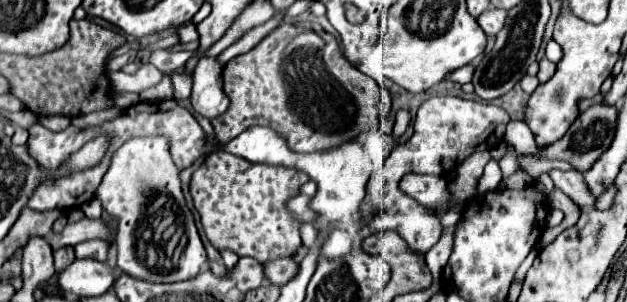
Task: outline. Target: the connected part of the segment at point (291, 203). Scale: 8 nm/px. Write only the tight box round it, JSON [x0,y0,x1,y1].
[286,194,314,222]

